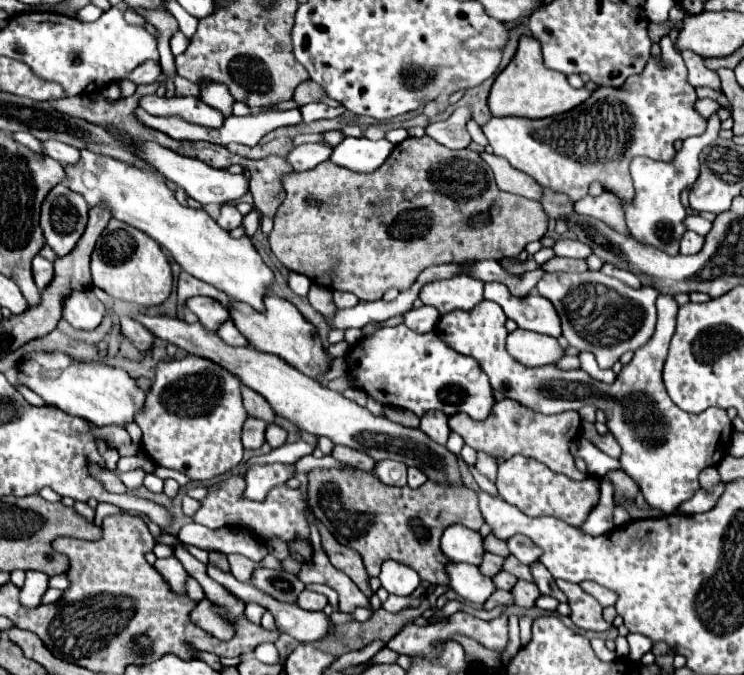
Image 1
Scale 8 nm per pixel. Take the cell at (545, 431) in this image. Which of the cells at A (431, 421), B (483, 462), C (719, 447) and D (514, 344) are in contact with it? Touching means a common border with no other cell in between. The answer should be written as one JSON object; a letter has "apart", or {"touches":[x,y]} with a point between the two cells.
{"A":{"touches":[448,424]},"B":{"touches":[488,453]},"C":{"touches":[531,409]},"D":"apart"}

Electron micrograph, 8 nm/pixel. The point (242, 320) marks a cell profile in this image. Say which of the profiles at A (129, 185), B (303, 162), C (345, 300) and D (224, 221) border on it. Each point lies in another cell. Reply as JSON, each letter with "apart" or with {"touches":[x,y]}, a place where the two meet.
{"A":{"touches":[250,304]},"B":"apart","C":"apart","D":"apart"}

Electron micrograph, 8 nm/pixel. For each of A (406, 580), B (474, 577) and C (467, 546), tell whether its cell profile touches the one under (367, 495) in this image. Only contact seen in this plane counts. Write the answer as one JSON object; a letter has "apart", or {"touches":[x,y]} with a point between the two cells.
{"A":{"touches":[403,564]},"B":{"touches":[446,572]},"C":{"touches":[443,533]}}

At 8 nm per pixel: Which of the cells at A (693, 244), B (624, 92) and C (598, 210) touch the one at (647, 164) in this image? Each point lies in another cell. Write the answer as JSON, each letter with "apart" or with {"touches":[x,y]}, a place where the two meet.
{"A":{"touches":[679,241]},"B":{"touches":[630,172]},"C":{"touches":[623,216]}}

